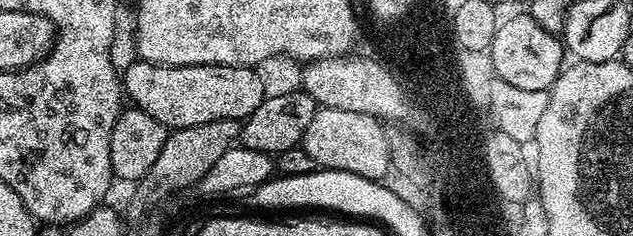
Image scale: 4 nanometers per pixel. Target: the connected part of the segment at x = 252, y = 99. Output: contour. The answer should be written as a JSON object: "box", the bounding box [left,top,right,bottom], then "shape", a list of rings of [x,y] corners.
{"box":[123,59,265,128],"shape":[[[134,59],[134,64],[123,68],[123,92],[136,107],[142,108],[166,128],[199,126],[203,122],[215,122],[223,118],[244,121],[265,101],[261,73],[256,67],[223,66],[222,64],[196,64],[195,66],[171,66],[152,64],[150,60]]]}

